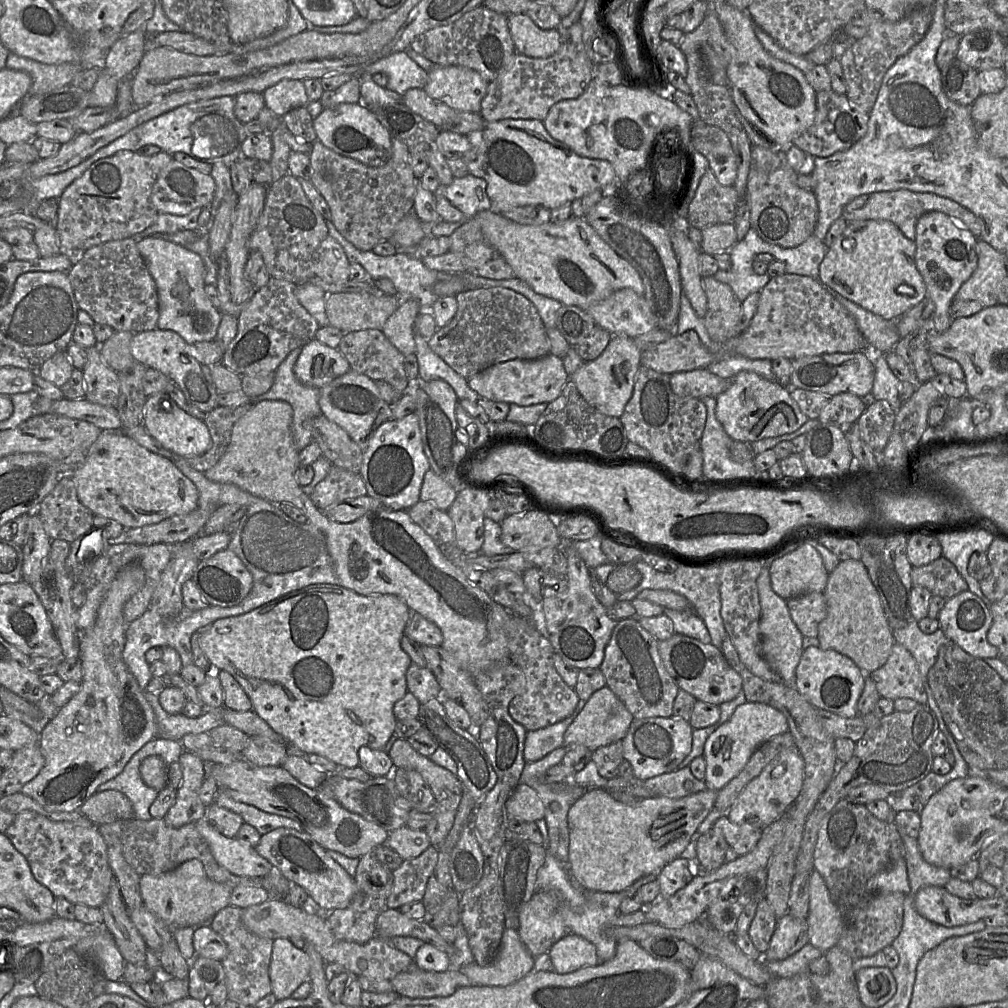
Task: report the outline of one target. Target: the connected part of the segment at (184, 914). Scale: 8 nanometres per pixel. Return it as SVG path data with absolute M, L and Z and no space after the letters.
M197 859L188 860L178 867L158 875L140 875L140 894L143 905L169 928L198 927L222 908L229 905L235 887L209 879L203 864Z

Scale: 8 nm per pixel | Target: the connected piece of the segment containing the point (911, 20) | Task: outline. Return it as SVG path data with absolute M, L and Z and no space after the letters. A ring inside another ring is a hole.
M932 7L918 8L898 22L888 22L879 13L865 8L862 11L862 19L868 26L867 34L854 40L838 59L843 70L848 100L857 106L859 111L870 113L887 70L927 33L932 22Z

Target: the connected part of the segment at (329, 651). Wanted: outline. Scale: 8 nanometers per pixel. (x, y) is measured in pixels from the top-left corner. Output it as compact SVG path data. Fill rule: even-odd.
M313 584L289 592L250 612L238 616L220 618L213 622L200 636L199 645L213 670L230 673L242 686L252 702L252 710L262 718L276 733L281 735L290 747L290 752L303 755L318 754L338 767L355 768L359 766L358 750L368 747L381 750L393 736L397 719L393 713L394 704L408 692L406 672L413 663L401 647L401 638L410 619L410 608L400 597L392 594L362 595L334 584Z

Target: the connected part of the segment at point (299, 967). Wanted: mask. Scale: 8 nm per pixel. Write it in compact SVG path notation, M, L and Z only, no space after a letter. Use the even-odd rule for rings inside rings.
M289 939L273 940L269 977L272 994L277 1000L290 998L303 983L309 981L310 957Z

